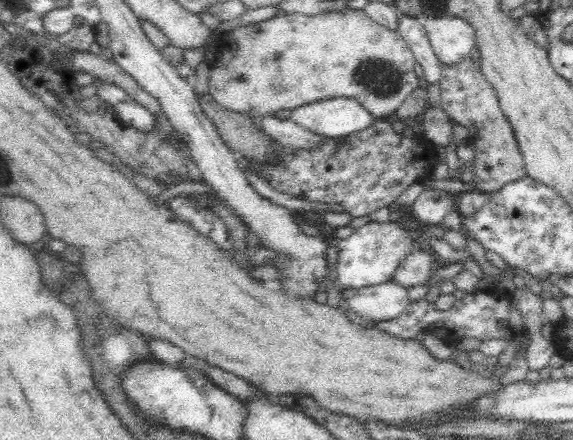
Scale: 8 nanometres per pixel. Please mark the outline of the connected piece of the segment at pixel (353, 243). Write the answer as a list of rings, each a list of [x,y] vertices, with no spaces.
[[[391,219],[382,223],[369,221],[356,228],[349,237],[335,242],[334,248],[337,254],[335,286],[343,289],[360,289],[391,281],[400,260],[409,252],[417,250],[418,244],[413,233],[405,231]]]

